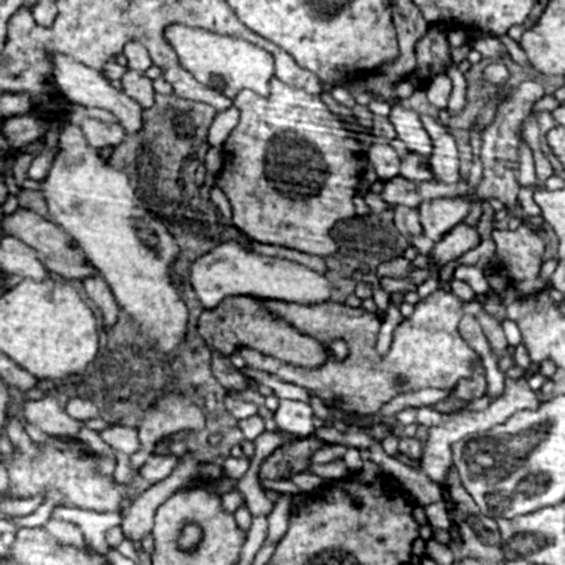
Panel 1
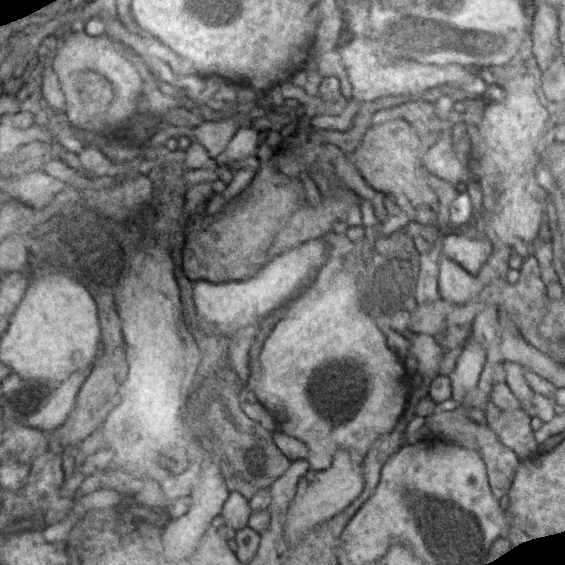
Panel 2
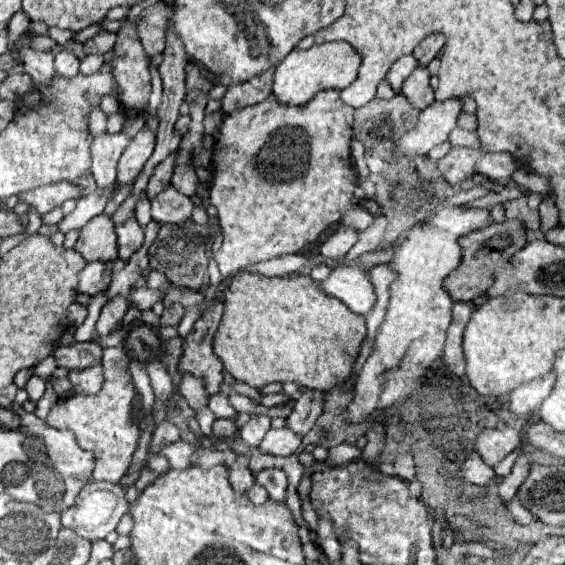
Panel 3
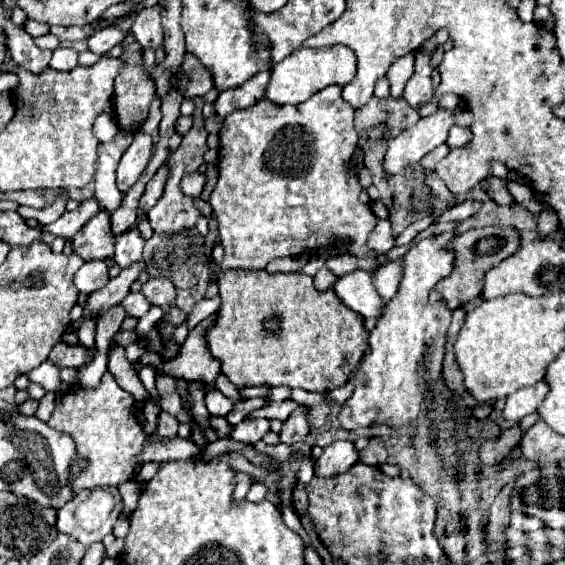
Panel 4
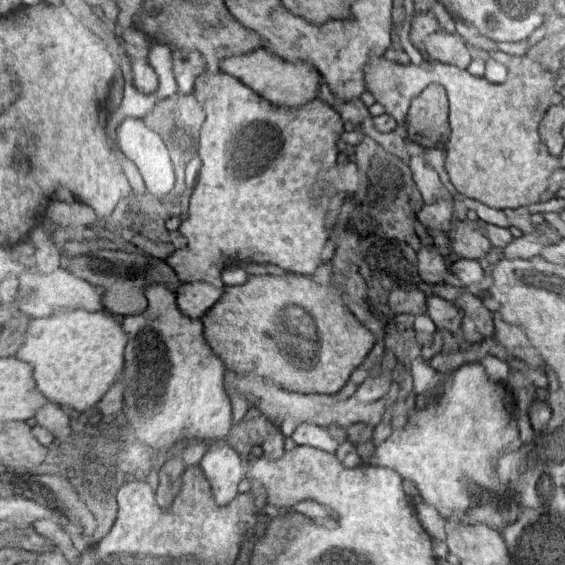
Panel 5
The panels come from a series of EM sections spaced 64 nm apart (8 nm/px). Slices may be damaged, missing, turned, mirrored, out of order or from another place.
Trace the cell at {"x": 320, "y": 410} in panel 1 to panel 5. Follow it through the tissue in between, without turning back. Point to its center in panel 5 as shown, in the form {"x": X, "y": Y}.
{"x": 298, "y": 333}

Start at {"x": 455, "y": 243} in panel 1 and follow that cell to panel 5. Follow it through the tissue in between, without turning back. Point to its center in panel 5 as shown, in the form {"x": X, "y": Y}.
{"x": 471, "y": 244}

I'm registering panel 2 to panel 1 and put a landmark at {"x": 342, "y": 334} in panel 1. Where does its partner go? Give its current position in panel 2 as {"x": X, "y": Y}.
{"x": 318, "y": 202}

